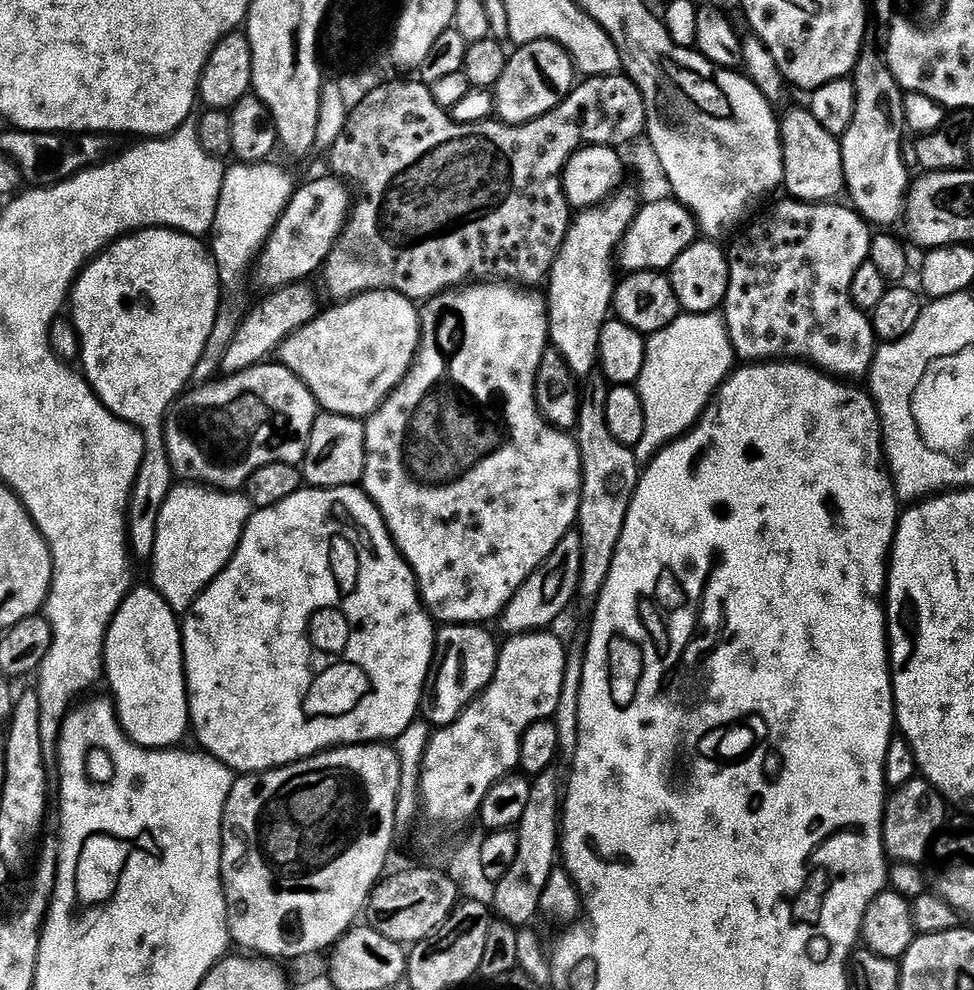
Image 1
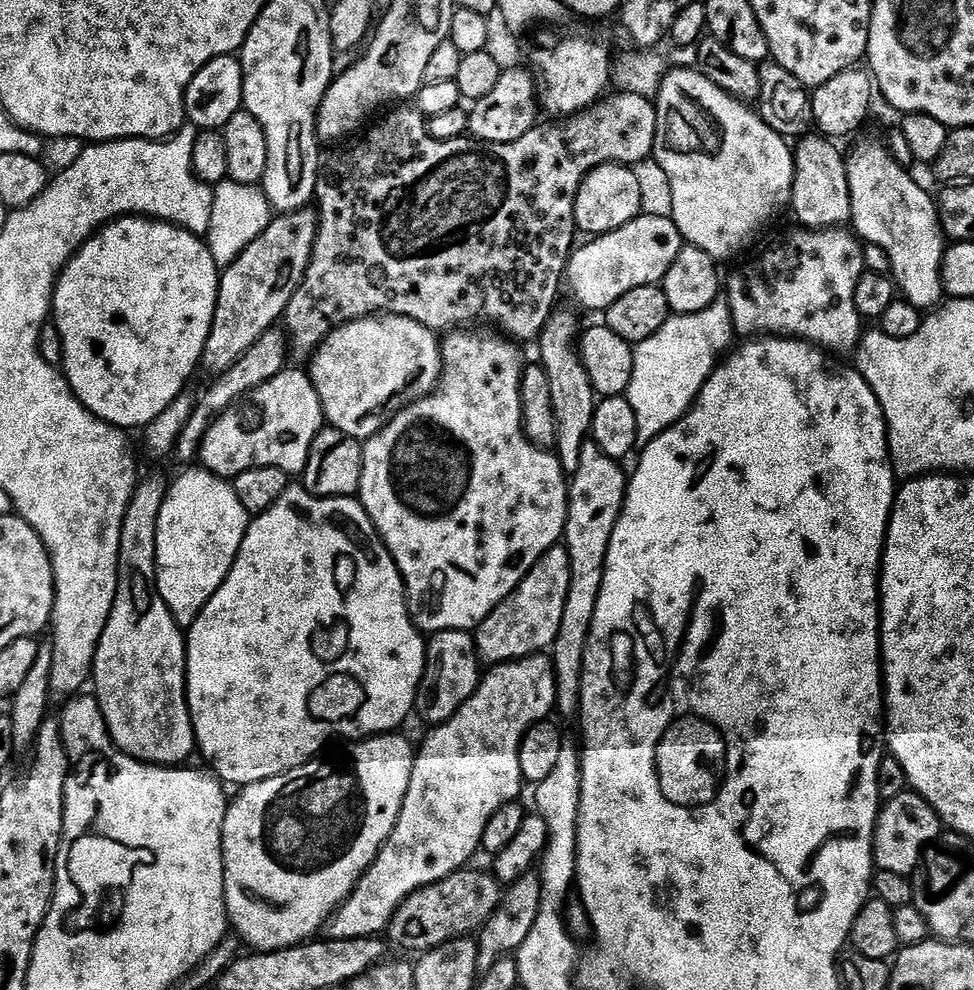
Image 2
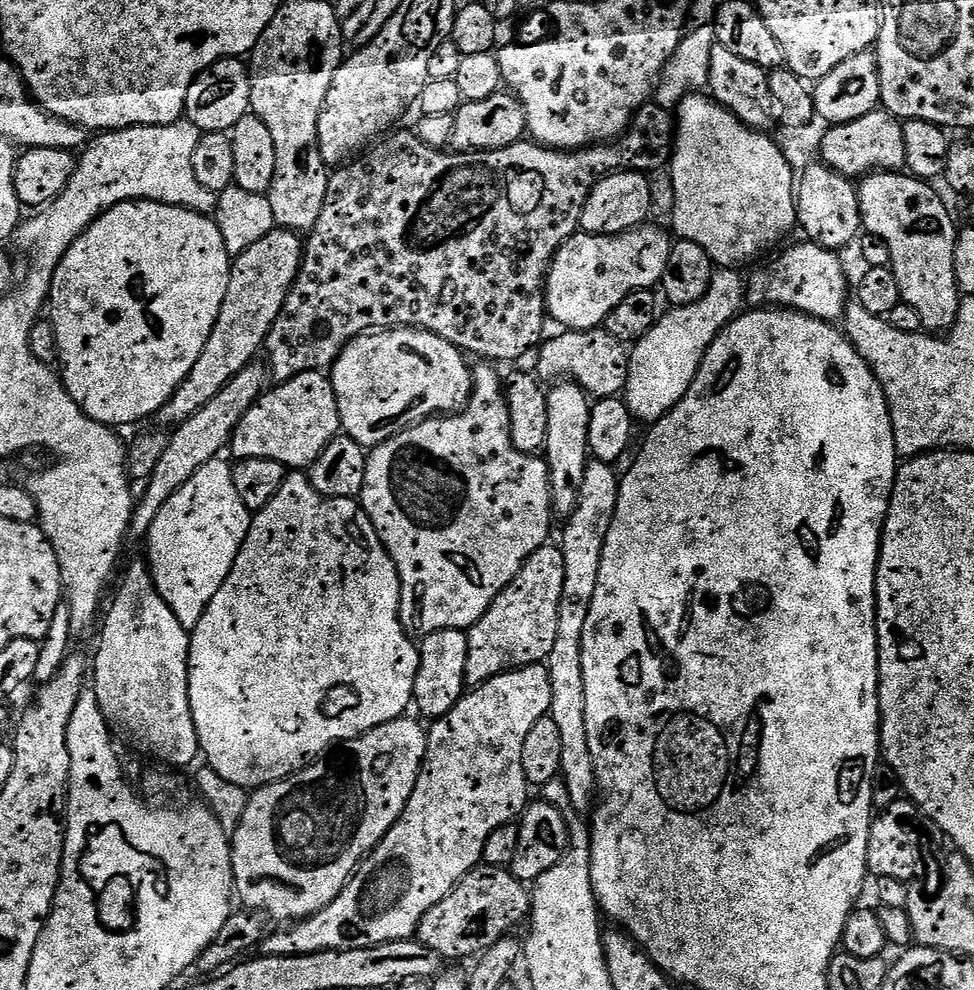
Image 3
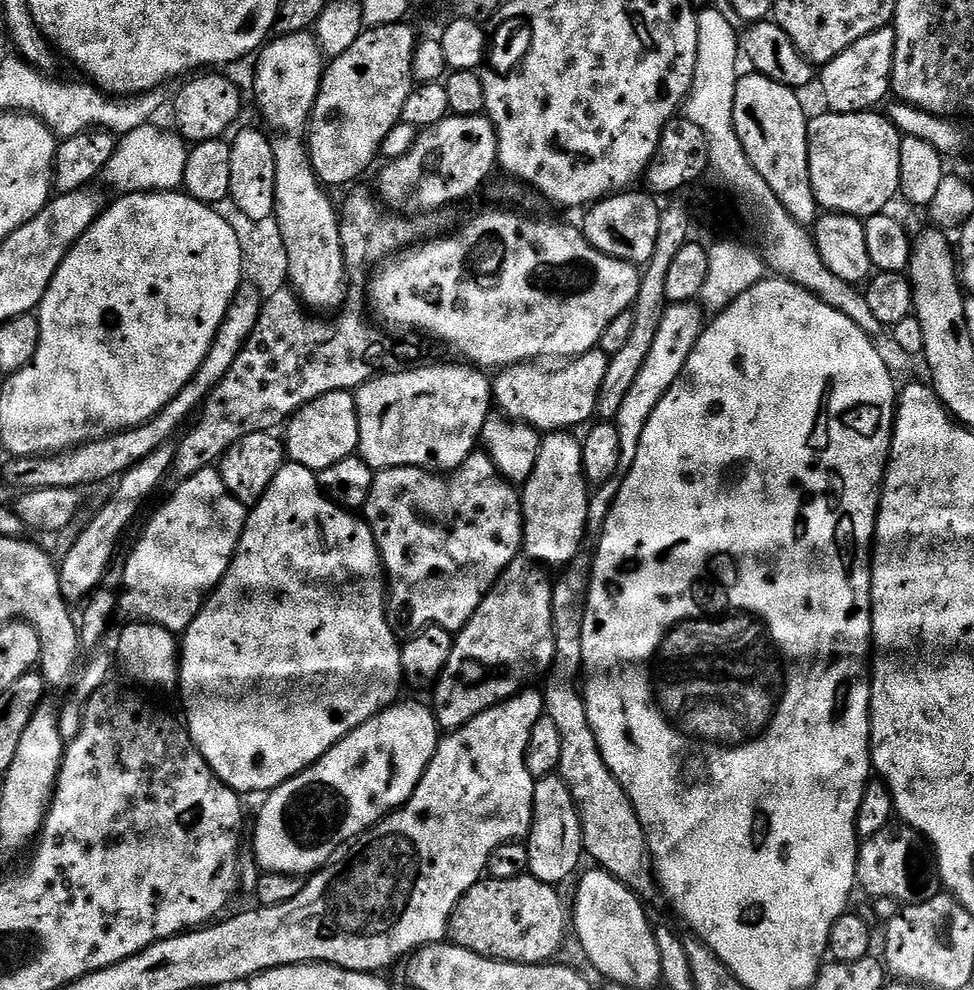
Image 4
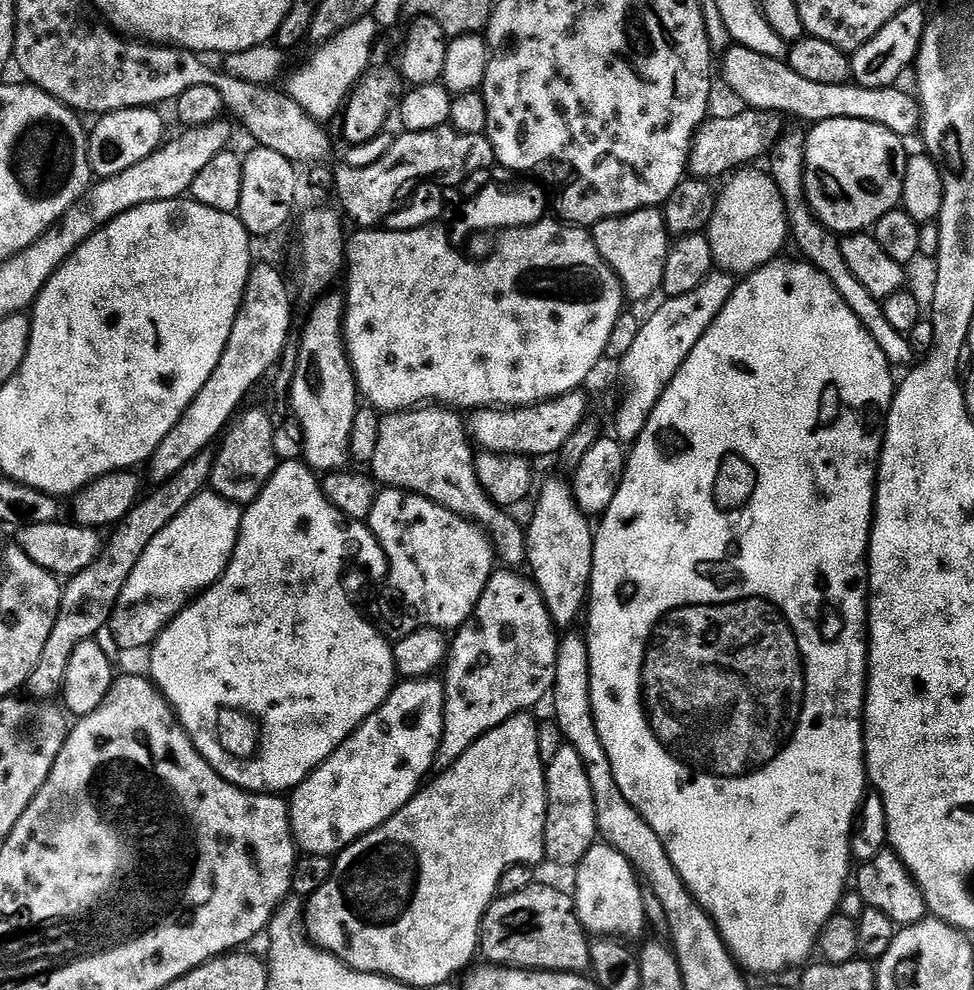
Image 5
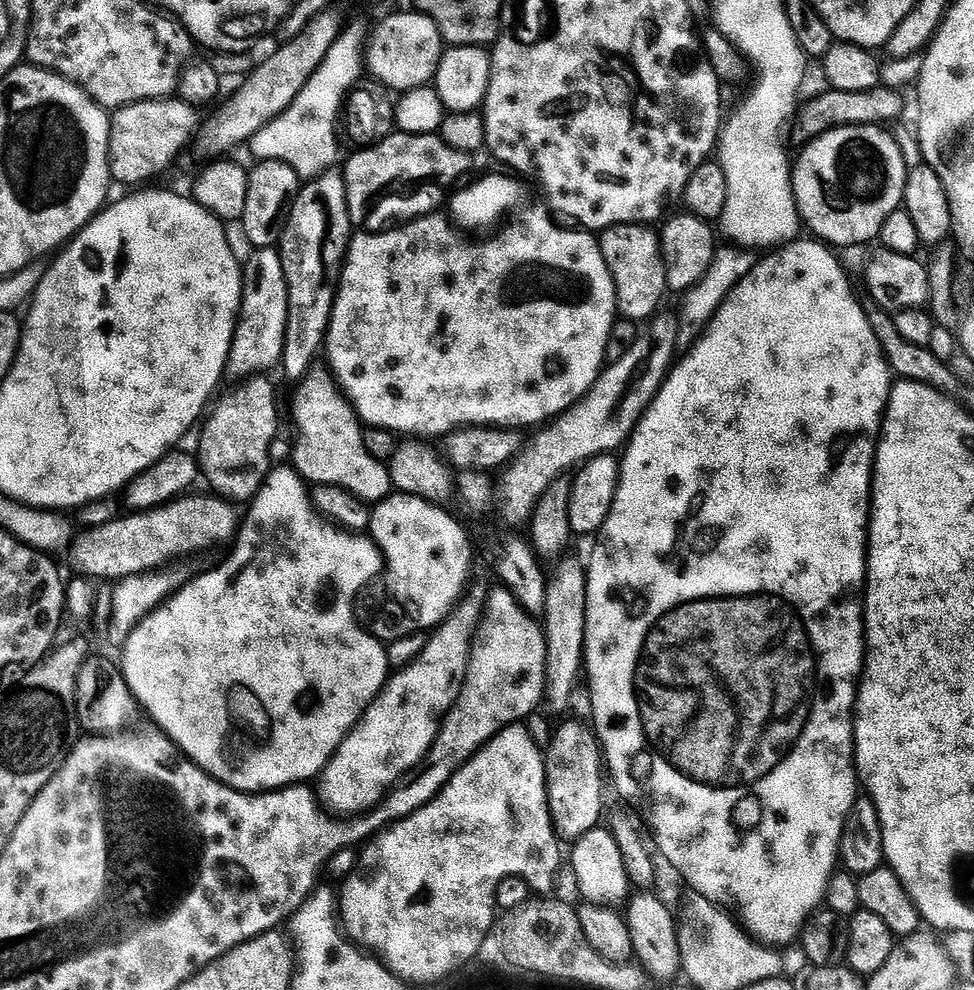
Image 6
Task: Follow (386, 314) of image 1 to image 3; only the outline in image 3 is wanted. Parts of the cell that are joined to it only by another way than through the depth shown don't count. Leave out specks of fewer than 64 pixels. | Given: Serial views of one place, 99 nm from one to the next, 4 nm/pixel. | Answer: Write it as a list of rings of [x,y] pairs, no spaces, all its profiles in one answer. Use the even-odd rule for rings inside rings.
[[[397,326],[383,334],[358,336],[343,345],[341,352],[344,353],[337,358],[336,365],[330,371],[332,388],[340,403],[343,431],[358,441],[365,450],[371,450],[405,431],[404,419],[415,421],[417,417],[431,417],[435,408],[443,406],[447,392],[448,404],[452,407],[449,409],[456,410],[467,404],[468,397],[472,394],[473,369],[468,369],[468,364],[464,361],[465,353],[460,353],[450,341],[444,339],[448,338],[427,330]]]

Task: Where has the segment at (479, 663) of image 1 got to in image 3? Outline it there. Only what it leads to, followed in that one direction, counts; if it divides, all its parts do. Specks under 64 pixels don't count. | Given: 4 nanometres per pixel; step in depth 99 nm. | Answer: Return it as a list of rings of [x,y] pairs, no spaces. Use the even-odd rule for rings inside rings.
[[[443,628],[434,634],[423,637],[419,641],[418,651],[420,665],[414,670],[412,682],[412,699],[415,711],[420,711],[421,717],[436,716],[432,718],[447,717],[448,711],[453,708],[461,698],[468,675],[468,633],[459,628]]]

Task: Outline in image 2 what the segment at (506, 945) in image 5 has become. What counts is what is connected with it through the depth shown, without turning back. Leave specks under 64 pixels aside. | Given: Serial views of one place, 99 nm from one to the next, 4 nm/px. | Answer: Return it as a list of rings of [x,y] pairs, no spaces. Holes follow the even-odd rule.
[[[468,871],[455,872],[437,884],[420,888],[400,904],[395,919],[386,929],[398,947],[423,954],[449,941],[471,937],[471,932],[472,935],[479,933],[500,905],[502,885],[491,871]]]

